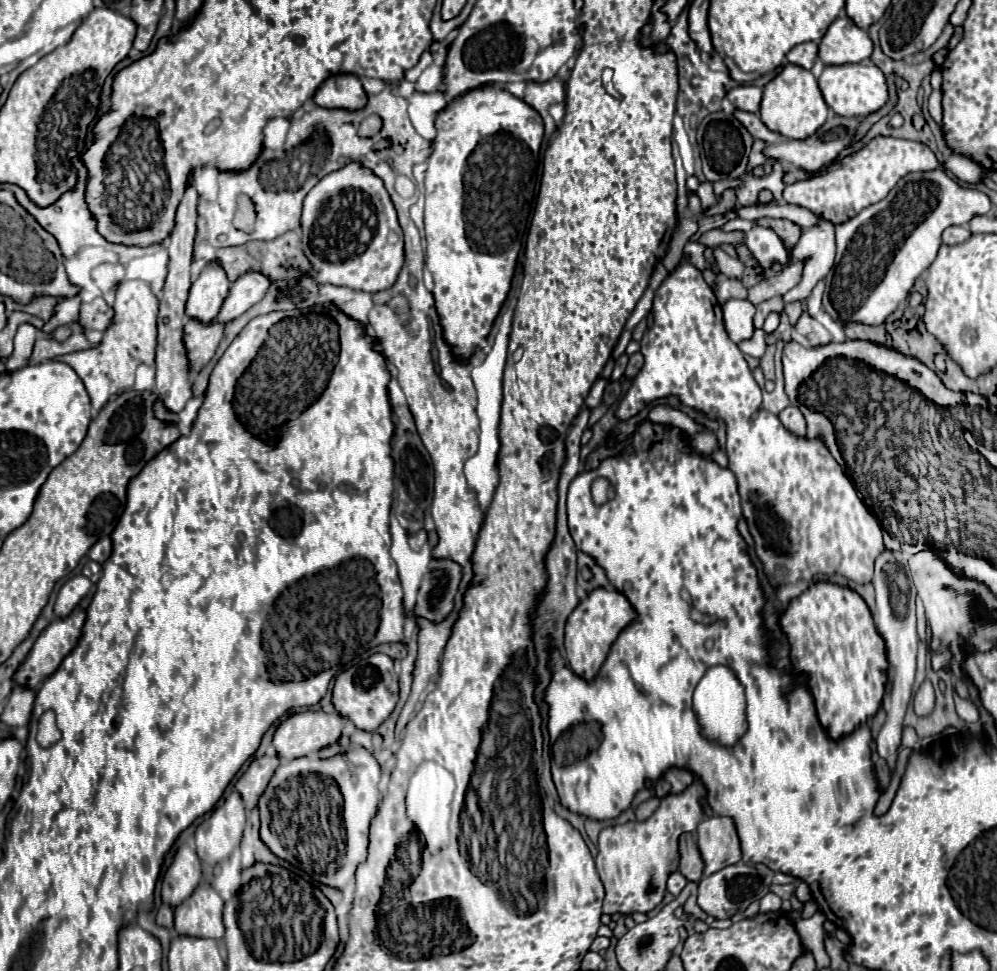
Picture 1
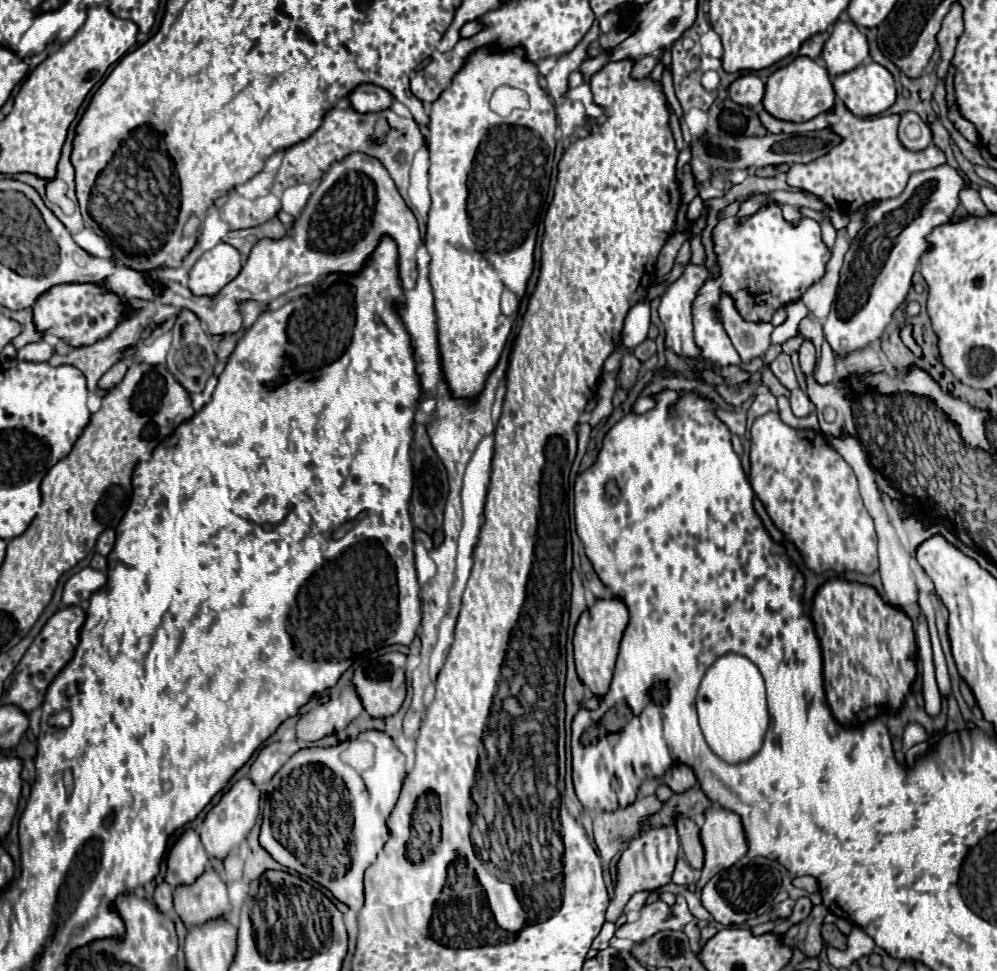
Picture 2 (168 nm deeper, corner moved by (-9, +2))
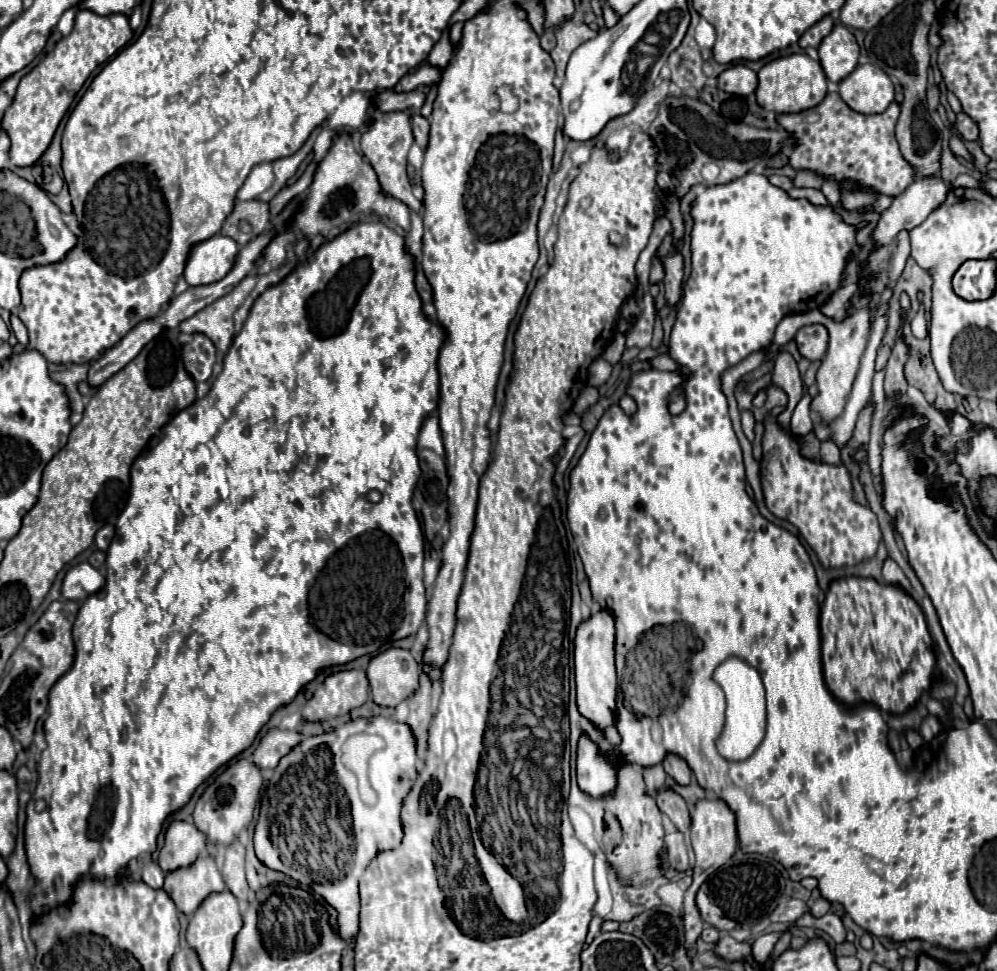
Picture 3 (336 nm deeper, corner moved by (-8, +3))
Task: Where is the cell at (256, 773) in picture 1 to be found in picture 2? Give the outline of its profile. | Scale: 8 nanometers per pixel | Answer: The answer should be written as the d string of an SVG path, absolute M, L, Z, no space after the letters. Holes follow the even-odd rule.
M288 741L288 743L270 743L266 747L260 749L258 757L254 759L252 767L250 767L250 773L248 777L252 779L254 785L262 785L262 783L268 783L276 773L278 769L300 749L298 741Z

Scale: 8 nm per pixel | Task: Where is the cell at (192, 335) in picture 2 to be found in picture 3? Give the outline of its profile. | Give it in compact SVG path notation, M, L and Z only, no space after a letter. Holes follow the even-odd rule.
M195 334L193 340L183 346L183 362L195 382L205 382L213 374L215 346L207 340L207 336Z

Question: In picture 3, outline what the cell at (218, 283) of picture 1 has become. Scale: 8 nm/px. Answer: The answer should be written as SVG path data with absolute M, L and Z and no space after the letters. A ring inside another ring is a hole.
M213 236L195 244L187 256L185 280L189 286L201 286L221 280L235 264L239 246L229 236Z

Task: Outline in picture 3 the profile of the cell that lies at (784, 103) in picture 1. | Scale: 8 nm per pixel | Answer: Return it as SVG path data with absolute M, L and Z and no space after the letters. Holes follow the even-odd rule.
M791 54L771 60L759 70L759 84L755 88L757 104L765 110L787 114L787 112L801 112L807 108L817 106L827 94L827 78L817 60L811 60L807 54Z

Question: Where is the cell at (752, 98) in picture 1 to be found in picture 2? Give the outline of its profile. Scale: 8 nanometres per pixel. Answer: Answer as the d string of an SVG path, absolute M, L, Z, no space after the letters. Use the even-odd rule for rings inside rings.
M742 75L730 85L728 95L738 105L756 107L764 99L764 83L756 75Z

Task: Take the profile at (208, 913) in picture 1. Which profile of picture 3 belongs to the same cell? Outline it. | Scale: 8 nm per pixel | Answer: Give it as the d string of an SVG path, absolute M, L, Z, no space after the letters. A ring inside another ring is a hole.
M199 856L191 868L167 872L163 890L183 914L191 916L211 892L223 892L225 882L215 866L215 860L211 856Z

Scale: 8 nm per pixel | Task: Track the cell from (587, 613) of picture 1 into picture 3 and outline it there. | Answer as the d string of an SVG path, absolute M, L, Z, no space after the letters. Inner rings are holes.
M609 610L595 612L587 622L577 628L575 636L575 682L577 682L577 708L579 714L585 716L595 728L605 730L607 726L615 726L615 708L617 708L617 676L615 676L615 620Z

